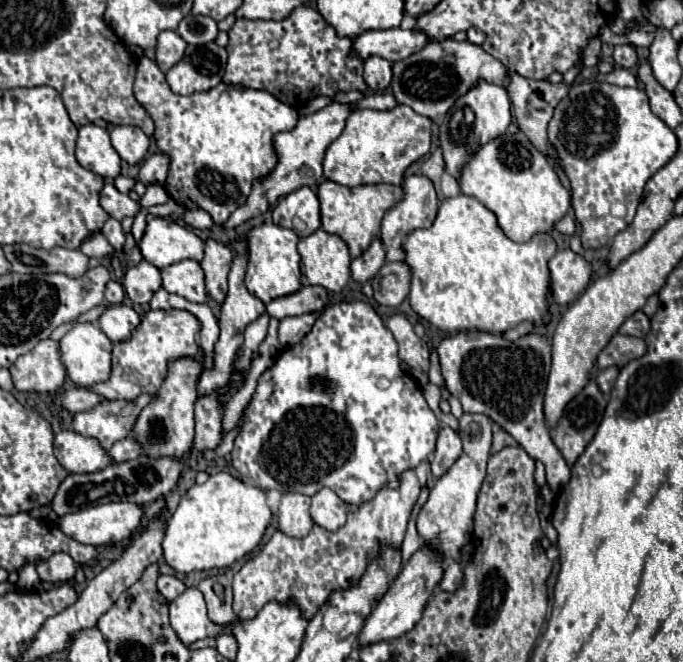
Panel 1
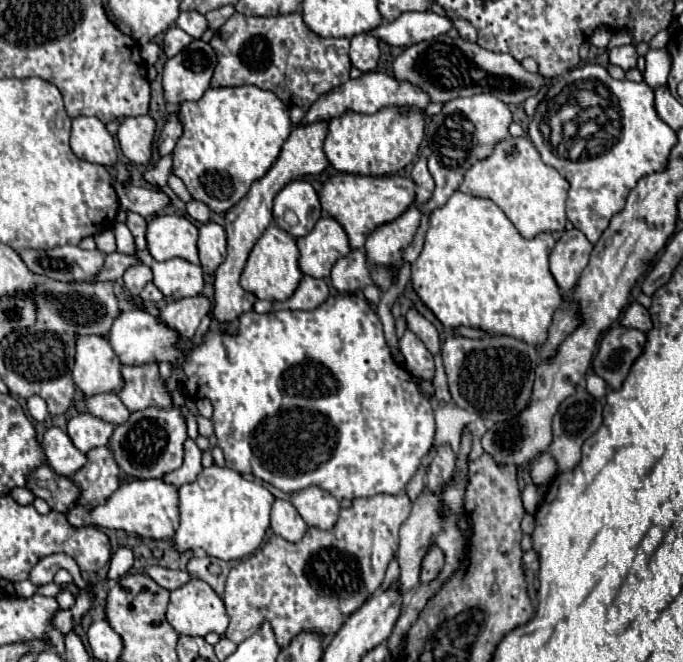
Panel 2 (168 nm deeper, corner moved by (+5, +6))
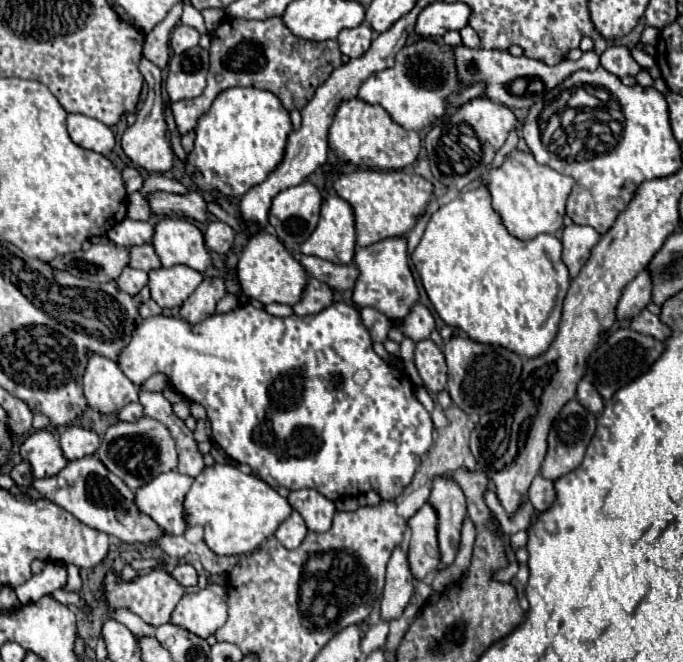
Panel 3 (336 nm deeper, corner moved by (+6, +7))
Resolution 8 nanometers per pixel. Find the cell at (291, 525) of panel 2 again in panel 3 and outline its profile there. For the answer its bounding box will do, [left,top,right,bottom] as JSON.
[276,510,308,548]

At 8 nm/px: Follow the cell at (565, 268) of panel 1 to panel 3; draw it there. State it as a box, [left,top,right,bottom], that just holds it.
[562,226,600,278]

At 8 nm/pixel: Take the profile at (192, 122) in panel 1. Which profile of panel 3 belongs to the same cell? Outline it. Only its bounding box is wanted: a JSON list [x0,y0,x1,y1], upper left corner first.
[186,88,292,198]

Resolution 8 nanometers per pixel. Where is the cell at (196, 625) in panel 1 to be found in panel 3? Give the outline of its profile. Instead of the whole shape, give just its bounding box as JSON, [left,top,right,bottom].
[172,584,227,638]

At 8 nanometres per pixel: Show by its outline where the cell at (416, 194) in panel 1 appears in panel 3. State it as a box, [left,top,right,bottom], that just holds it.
[352,236,418,320]

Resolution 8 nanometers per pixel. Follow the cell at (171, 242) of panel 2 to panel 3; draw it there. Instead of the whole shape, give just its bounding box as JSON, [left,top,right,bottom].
[152,218,210,272]

